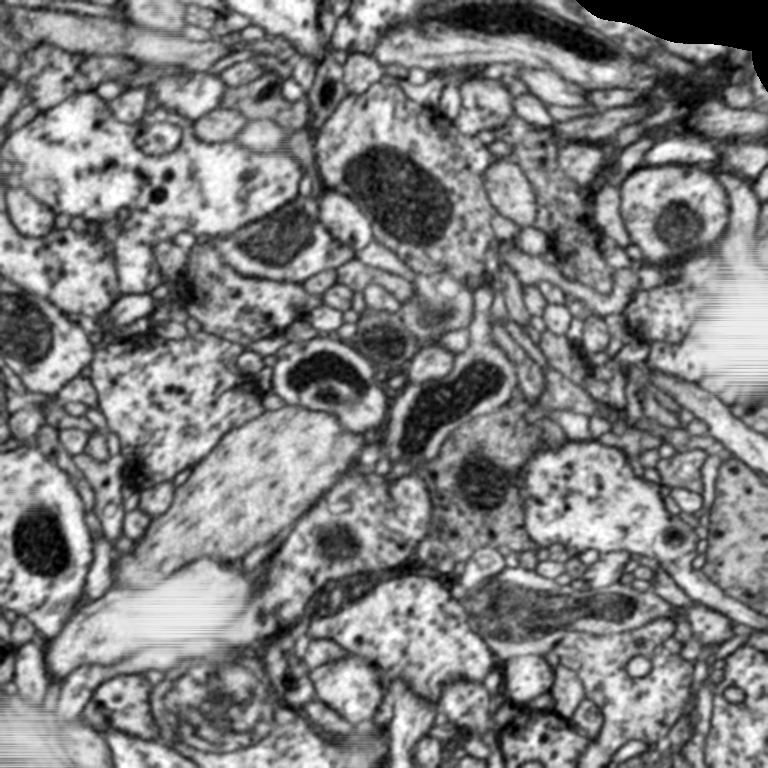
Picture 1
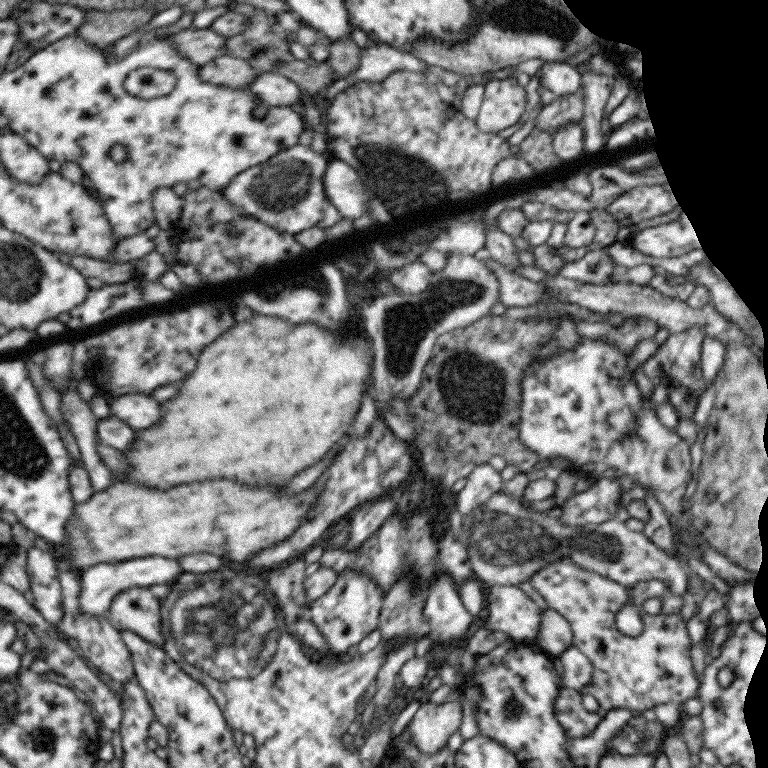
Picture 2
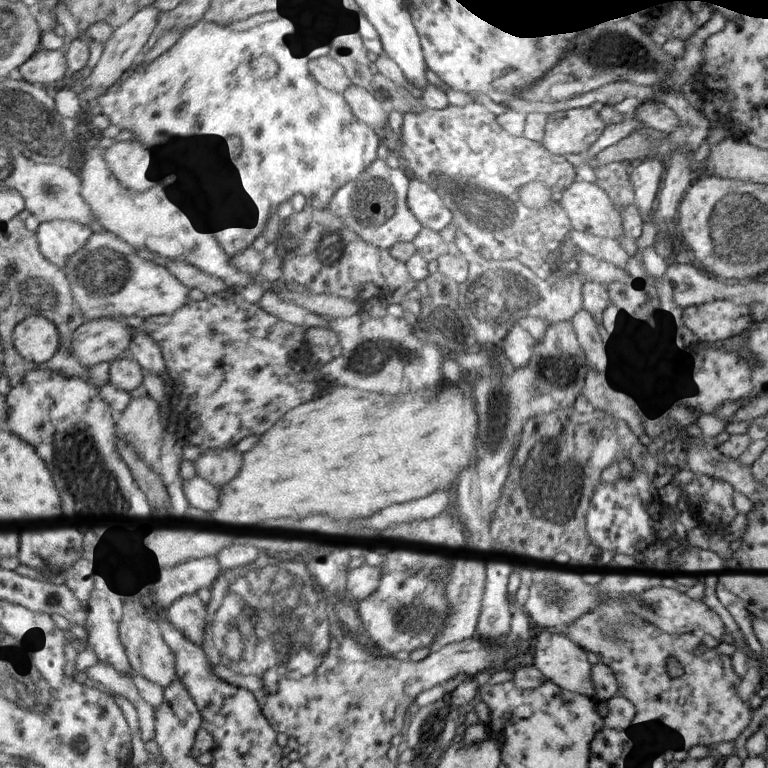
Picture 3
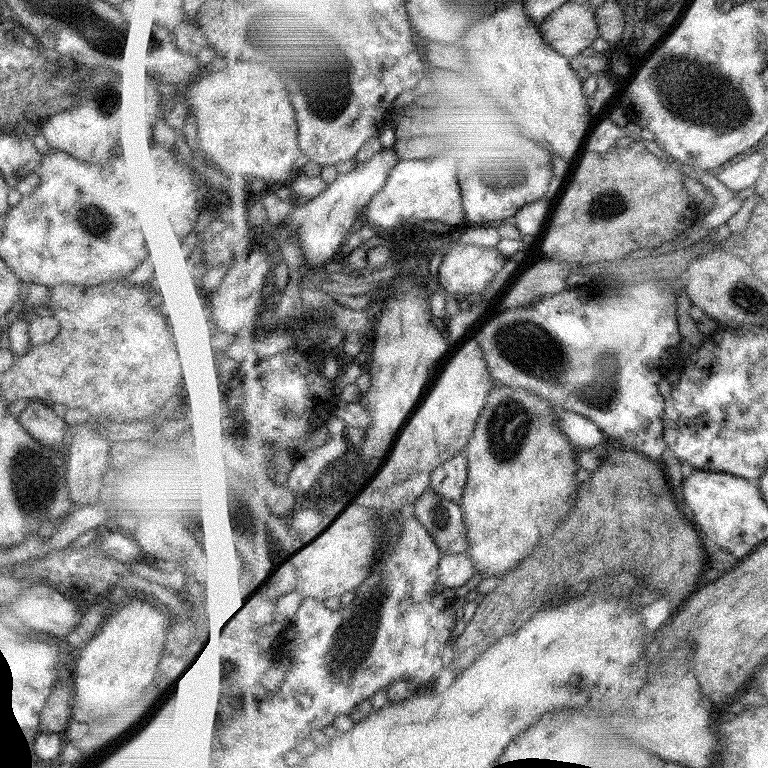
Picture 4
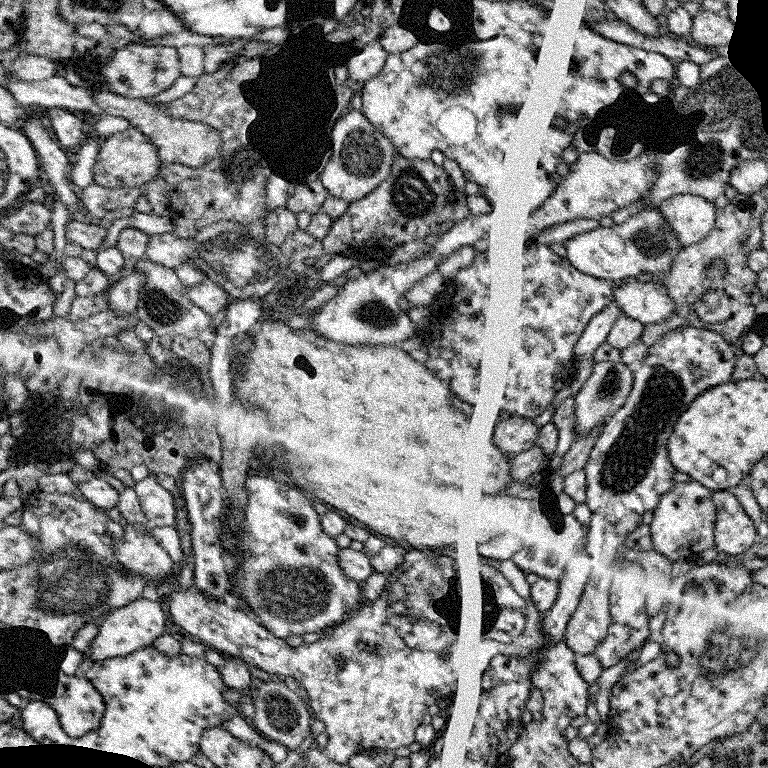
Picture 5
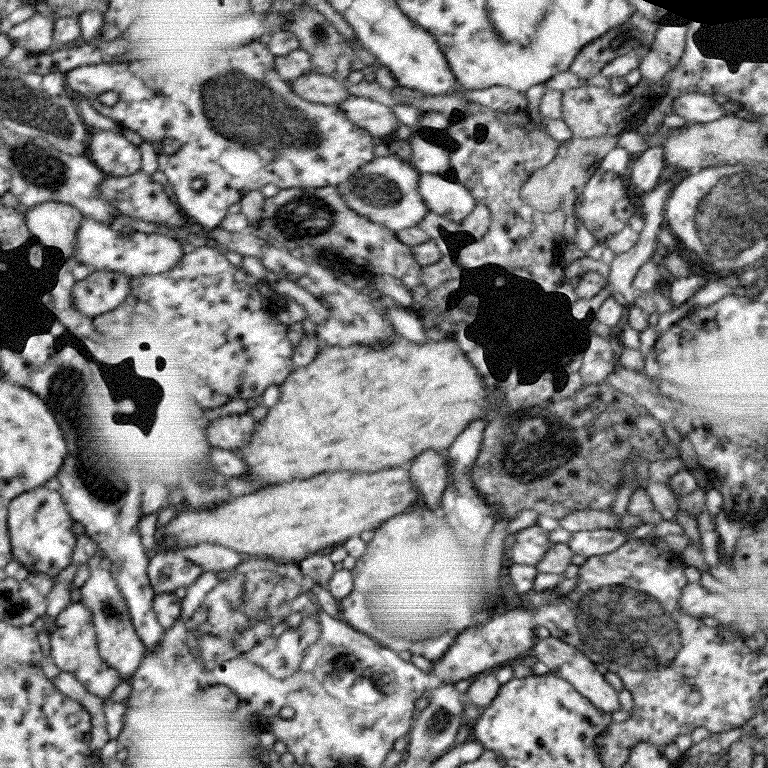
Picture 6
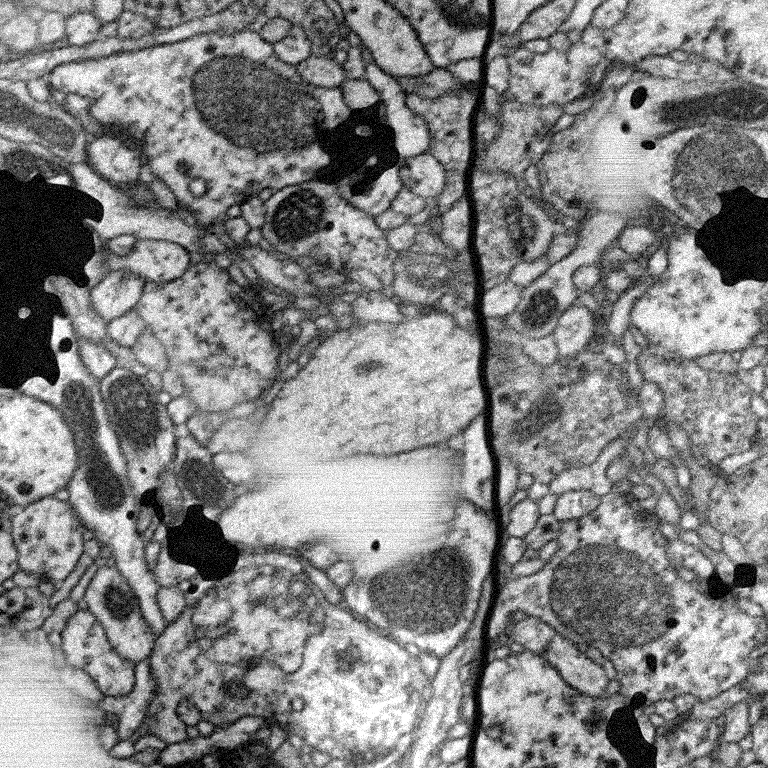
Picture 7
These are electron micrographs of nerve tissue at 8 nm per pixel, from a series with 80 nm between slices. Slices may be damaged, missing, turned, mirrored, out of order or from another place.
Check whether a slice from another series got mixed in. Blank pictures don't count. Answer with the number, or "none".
4

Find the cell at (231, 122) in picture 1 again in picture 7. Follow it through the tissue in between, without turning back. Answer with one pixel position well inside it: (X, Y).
(322, 72)

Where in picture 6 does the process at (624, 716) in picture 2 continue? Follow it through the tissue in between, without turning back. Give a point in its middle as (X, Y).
(546, 731)

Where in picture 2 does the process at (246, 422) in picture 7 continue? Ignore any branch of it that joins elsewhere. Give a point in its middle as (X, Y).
(139, 412)

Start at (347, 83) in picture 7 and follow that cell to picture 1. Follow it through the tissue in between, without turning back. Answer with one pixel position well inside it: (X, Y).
(264, 136)

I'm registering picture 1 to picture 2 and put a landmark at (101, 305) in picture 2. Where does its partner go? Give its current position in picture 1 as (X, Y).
(114, 361)

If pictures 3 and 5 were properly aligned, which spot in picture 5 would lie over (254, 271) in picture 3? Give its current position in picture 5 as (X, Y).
(481, 215)

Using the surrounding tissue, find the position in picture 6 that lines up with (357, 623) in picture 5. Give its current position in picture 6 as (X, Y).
(352, 642)

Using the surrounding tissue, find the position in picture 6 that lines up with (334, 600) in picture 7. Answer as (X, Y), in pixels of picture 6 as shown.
(328, 610)

